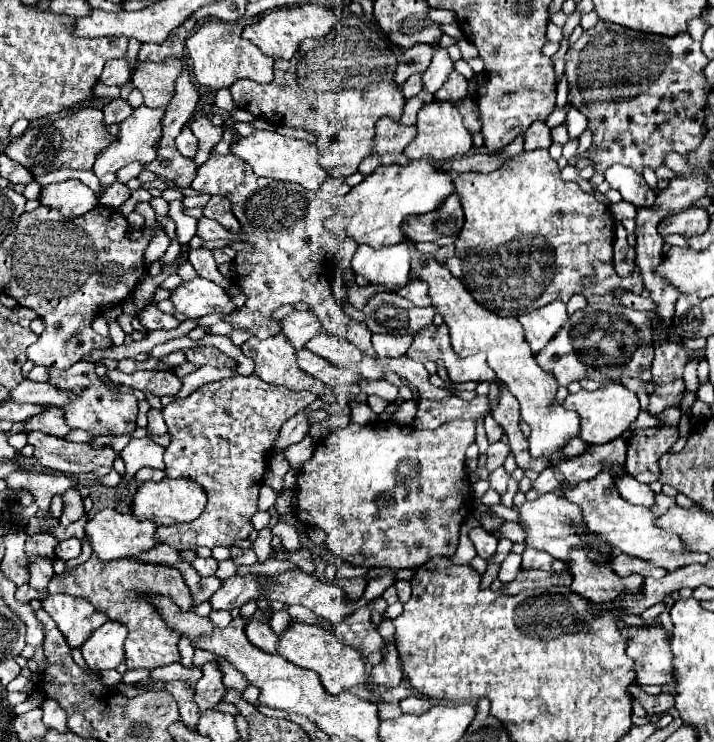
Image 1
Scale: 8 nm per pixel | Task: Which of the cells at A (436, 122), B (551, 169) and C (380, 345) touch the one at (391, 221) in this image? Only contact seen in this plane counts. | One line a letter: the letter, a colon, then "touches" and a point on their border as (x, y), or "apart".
A: touches (426, 155)
B: touches (453, 183)
C: apart

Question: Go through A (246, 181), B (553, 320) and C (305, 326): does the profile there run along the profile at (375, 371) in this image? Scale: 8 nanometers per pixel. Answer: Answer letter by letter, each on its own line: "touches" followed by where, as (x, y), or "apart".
A: touches (342, 338)
B: apart
C: touches (311, 338)

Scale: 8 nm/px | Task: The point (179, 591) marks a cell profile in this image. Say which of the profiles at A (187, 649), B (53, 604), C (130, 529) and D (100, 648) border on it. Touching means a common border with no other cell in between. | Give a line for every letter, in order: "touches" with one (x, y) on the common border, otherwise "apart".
A: touches (178, 649)
B: touches (84, 598)
C: touches (110, 559)
D: touches (126, 635)

